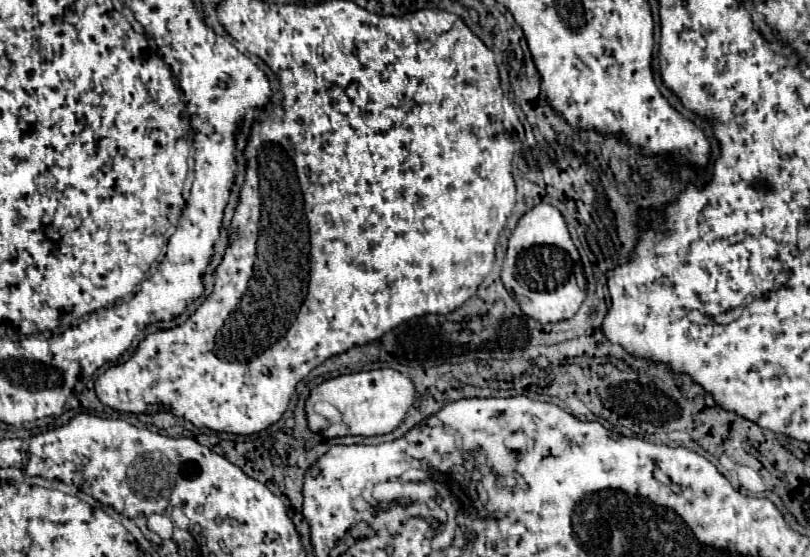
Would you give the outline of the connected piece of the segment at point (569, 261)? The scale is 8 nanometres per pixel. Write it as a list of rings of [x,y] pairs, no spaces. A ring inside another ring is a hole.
[[[541,203],[519,219],[513,235],[509,237],[501,279],[507,291],[515,295],[521,311],[539,323],[571,319],[579,311],[585,299],[587,279],[579,251],[569,235],[567,221],[557,207]]]

